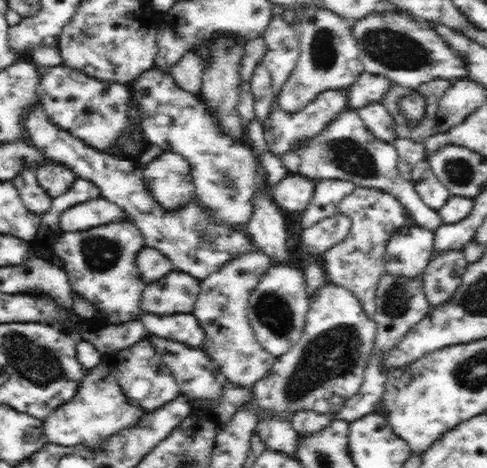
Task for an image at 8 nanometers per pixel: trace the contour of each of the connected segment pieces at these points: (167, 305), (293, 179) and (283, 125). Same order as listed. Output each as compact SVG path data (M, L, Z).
M180 271L168 272L160 280L145 284L140 298L140 310L154 315L192 313L200 281L191 274Z
M287 174L271 190L271 196L287 215L300 214L310 205L316 181L302 174Z
M324 91L317 99L308 104L302 111L290 114L284 112L276 100L273 102L270 114L264 120L264 136L270 151L280 156L287 150L296 151L300 149L297 144L300 141L312 138L317 135L335 116L344 109L348 109L347 95L345 91Z

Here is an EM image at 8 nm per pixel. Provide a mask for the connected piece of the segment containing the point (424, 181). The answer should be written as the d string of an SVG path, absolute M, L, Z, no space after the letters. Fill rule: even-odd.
M426 159L418 162L408 176L416 192L424 200L424 205L427 205L430 209L439 212L452 195L448 188L438 180Z

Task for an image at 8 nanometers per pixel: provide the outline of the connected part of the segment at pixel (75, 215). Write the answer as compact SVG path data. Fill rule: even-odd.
M100 197L82 202L60 213L58 220L60 224L56 223L56 225L59 226L61 233L78 232L94 226L114 223L120 219L129 220L129 216L110 200Z

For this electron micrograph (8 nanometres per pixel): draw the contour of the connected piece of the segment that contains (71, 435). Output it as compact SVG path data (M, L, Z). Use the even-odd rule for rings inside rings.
M105 360L98 366L87 369L87 375L81 380L79 390L72 400L52 410L52 414L43 421L42 430L48 438L48 443L60 447L102 448L106 440L118 436L140 422L146 411L127 400L126 393L106 364L110 362Z

